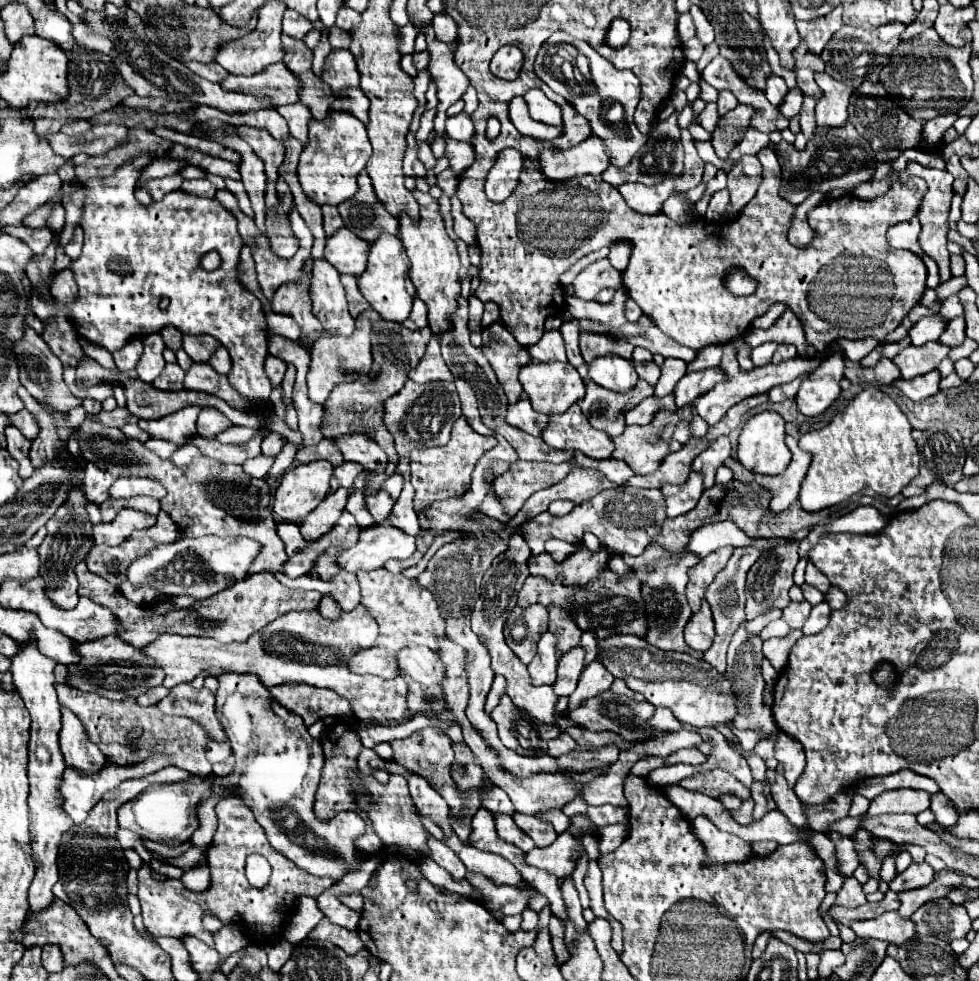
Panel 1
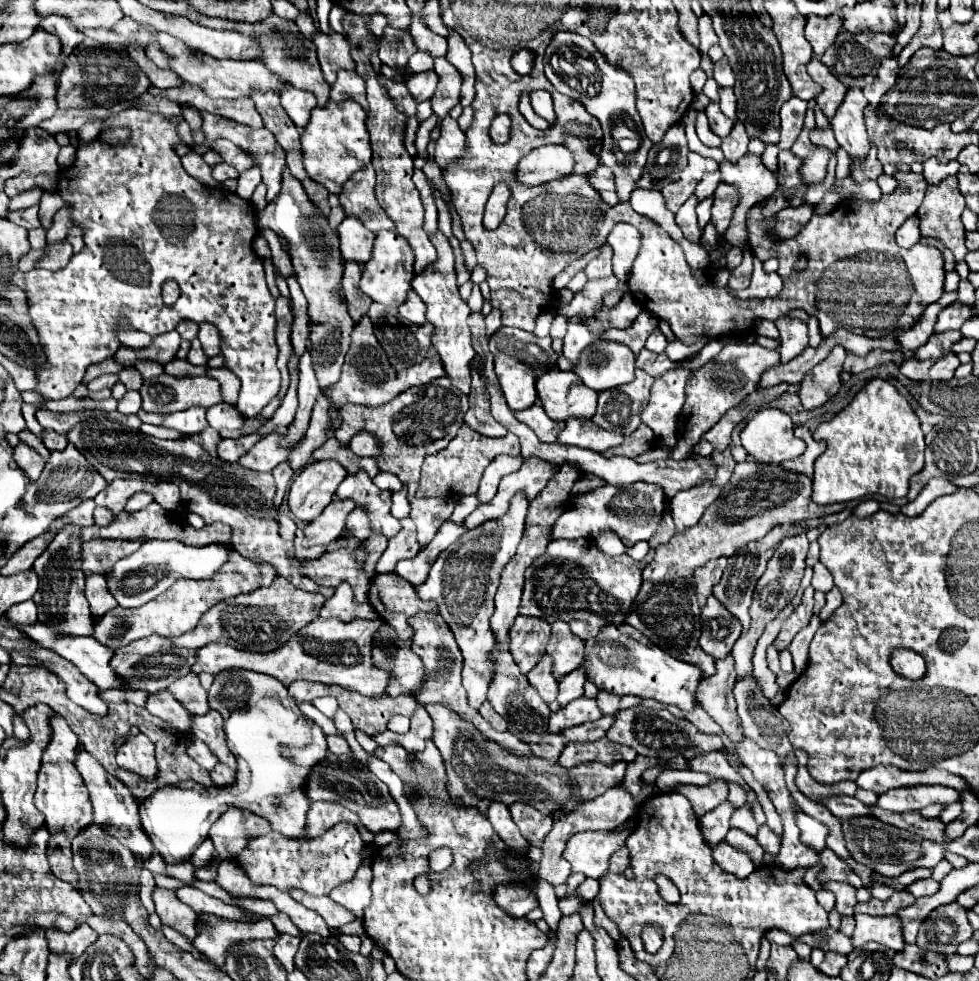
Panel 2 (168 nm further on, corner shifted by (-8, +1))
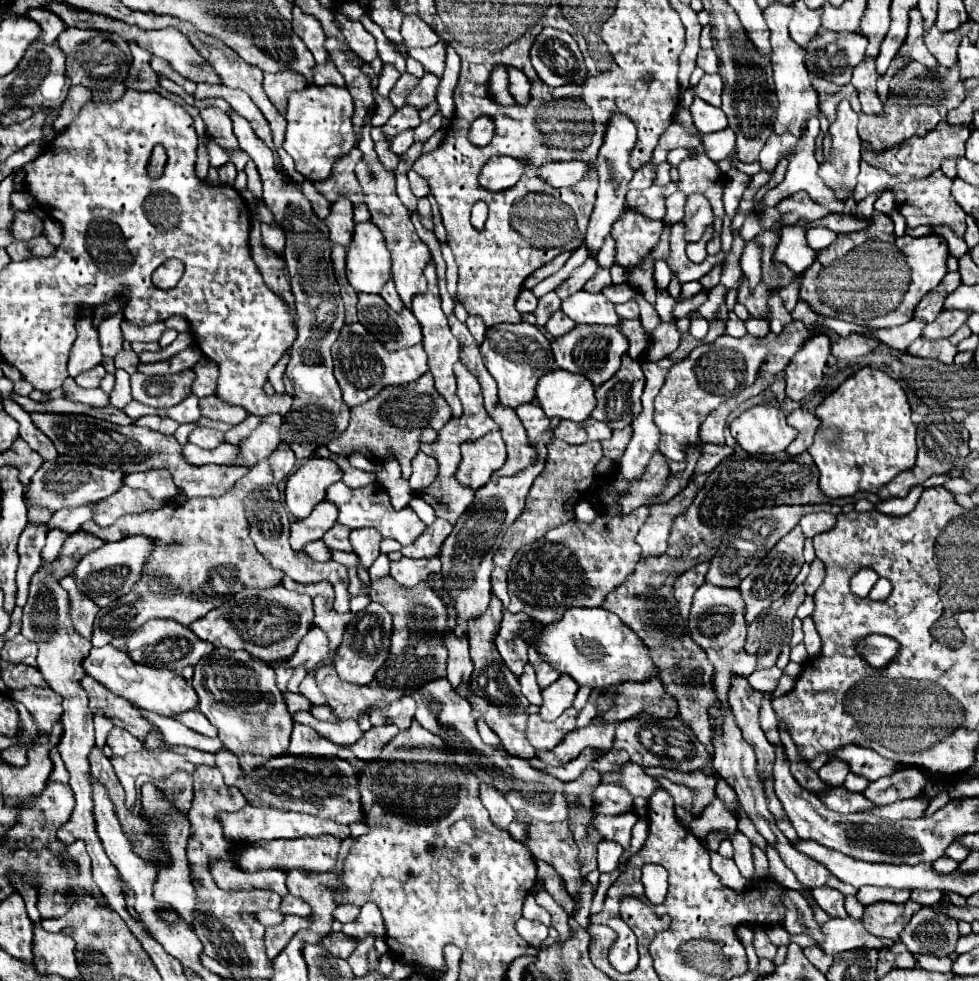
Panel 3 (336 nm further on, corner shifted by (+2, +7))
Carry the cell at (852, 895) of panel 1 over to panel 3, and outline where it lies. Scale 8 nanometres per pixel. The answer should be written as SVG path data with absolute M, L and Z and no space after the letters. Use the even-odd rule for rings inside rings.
M818 887L812 891L816 903L832 917L844 918L848 915L844 907L844 895L832 887Z

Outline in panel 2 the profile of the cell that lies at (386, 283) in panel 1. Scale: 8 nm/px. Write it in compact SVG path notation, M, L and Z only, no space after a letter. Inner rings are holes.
M396 231L376 233L372 257L362 267L364 269L362 269L362 279L360 279L360 291L366 293L372 301L388 305L388 307L400 307L406 301L406 293L414 279L412 249L408 249L408 243Z

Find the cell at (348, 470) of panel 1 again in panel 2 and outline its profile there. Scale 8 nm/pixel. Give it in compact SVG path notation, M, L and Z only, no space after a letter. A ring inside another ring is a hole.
M366 473L348 475L340 483L336 497L338 499L352 499L356 503L356 507L362 507L370 517L370 529L374 533L386 535L390 539L402 529L400 521L396 517L392 517L390 511L391 493L378 489Z

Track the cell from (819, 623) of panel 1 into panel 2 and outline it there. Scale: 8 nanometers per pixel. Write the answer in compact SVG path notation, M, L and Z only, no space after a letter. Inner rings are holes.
M814 615L812 621L808 623L808 627L804 627L798 633L798 637L788 647L790 653L792 653L792 657L794 657L794 671L796 673L802 673L806 669L806 663L808 663L808 647L810 647L810 641L812 641L812 637L814 637L814 633L816 633L818 627L820 627L820 619Z

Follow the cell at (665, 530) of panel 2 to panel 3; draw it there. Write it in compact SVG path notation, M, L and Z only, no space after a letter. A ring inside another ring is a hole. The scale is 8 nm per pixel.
M638 507L622 519L614 519L602 513L592 525L572 519L570 523L564 523L548 531L542 539L536 539L530 547L520 549L514 555L508 571L508 593L510 593L508 611L512 613L522 611L536 623L550 625L562 619L564 611L570 607L602 607L606 595L624 583L624 579L630 575L630 571L634 571L636 563L642 557L642 549L636 543L636 535L642 523L646 523L648 515L650 515L648 507Z

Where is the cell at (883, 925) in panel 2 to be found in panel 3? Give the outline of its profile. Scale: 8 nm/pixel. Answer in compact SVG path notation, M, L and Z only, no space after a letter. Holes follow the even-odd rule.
M844 917L844 919L830 919L828 923L822 925L822 931L826 935L824 943L820 945L824 953L836 955L840 951L848 949L860 949L860 947L872 947L872 949L882 949L882 941L874 935L870 935L862 927L862 919L856 917Z

